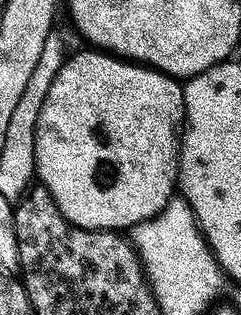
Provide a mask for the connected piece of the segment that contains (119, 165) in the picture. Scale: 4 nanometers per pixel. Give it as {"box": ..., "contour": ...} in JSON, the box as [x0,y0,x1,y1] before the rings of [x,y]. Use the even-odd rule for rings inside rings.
{"box":[36,50,187,232],"contour":[[[85,50],[78,56],[64,61],[62,69],[51,86],[47,100],[43,102],[42,113],[39,114],[37,126],[37,161],[36,179],[40,187],[47,189],[55,206],[69,223],[77,228],[86,228],[92,232],[121,232],[132,230],[138,224],[155,218],[175,198],[179,188],[181,174],[181,145],[183,143],[183,129],[187,123],[185,114],[185,90],[182,81],[174,80],[172,76],[165,76],[154,68],[146,68],[140,64],[120,59],[108,52],[100,50]]]}

